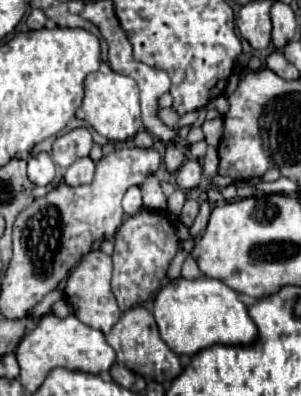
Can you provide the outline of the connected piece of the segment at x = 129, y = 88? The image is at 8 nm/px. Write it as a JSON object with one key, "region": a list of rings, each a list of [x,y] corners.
{"region":[[[110,68],[96,70],[86,76],[84,80],[84,100],[82,100],[84,120],[102,136],[110,140],[124,142],[128,138],[134,138],[138,130],[142,130],[140,122],[140,100],[138,100],[138,86],[132,78],[118,74]]]}

